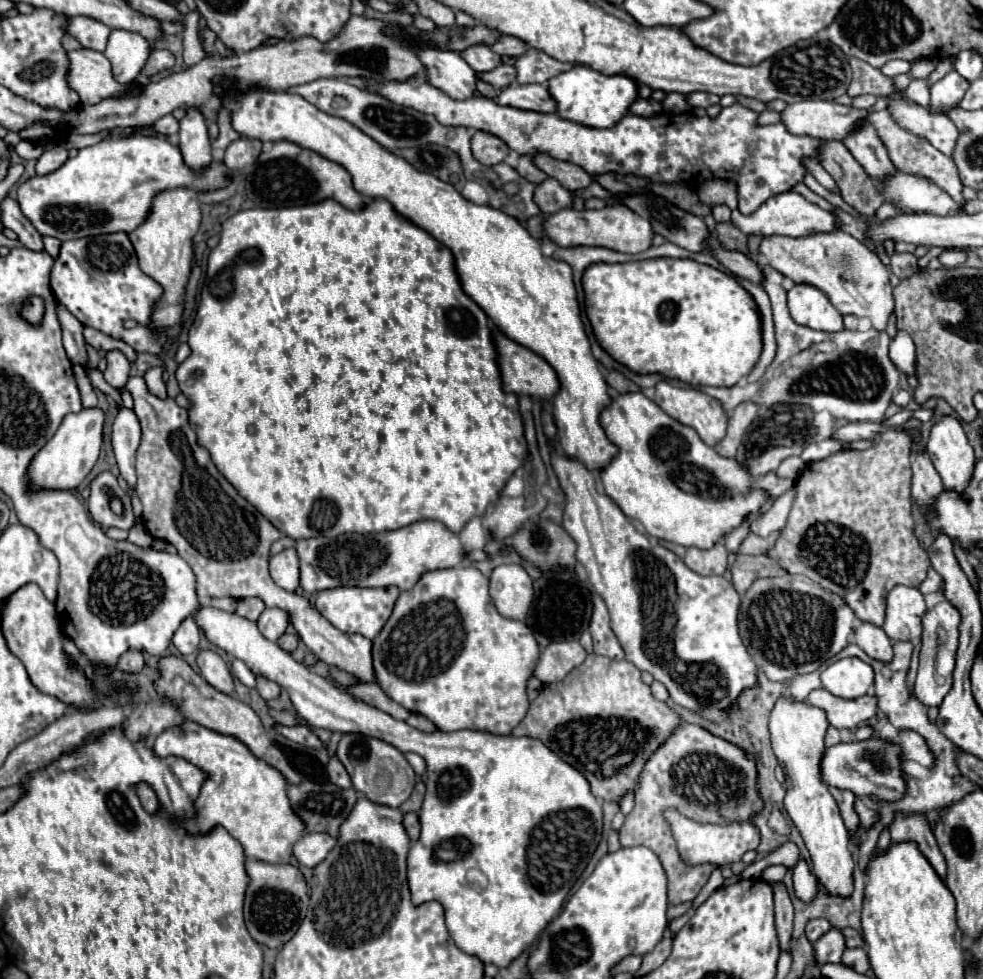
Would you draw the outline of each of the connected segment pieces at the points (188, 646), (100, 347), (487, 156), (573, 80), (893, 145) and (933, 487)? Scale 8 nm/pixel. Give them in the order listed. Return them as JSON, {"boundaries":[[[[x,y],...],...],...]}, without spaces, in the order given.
{"boundaries":[[[[187,617],[179,629],[175,631],[173,635],[173,645],[175,649],[181,653],[181,655],[189,655],[189,653],[195,653],[197,647],[199,647],[199,637],[201,637],[201,631],[199,627],[195,625],[193,617]]],[[[87,327],[87,329],[85,329],[85,341],[87,341],[93,349],[97,349],[97,351],[101,351],[101,353],[121,351],[121,353],[127,357],[129,363],[135,363],[135,359],[137,359],[137,353],[135,353],[127,343],[117,341],[117,339],[109,337],[109,335],[103,335],[103,333],[97,331],[97,329]]],[[[475,131],[473,139],[471,139],[471,151],[473,151],[473,157],[479,163],[497,165],[497,163],[501,163],[507,157],[509,147],[499,137],[495,137],[491,133]]],[[[575,65],[571,71],[565,71],[557,77],[553,77],[547,83],[547,89],[557,103],[557,115],[567,121],[581,123],[585,127],[595,129],[607,129],[613,127],[623,115],[627,115],[631,103],[637,99],[637,83],[623,75],[603,75],[599,71],[593,71],[585,65]]],[[[877,111],[877,113],[871,113],[867,117],[867,121],[871,125],[875,125],[877,133],[879,133],[879,139],[883,141],[883,145],[887,145],[887,153],[891,157],[891,163],[899,169],[899,171],[905,171],[905,173],[917,173],[917,175],[923,175],[931,181],[935,181],[943,191],[947,191],[955,201],[965,201],[963,195],[961,195],[961,181],[959,181],[959,173],[955,169],[955,163],[951,157],[943,155],[941,151],[937,151],[927,139],[923,137],[917,137],[917,135],[911,135],[907,133],[905,129],[901,129],[887,111]]],[[[915,447],[911,453],[911,495],[913,499],[921,503],[931,503],[943,489],[943,481],[935,467],[931,465],[931,459],[927,457],[927,451],[921,447]]]]}

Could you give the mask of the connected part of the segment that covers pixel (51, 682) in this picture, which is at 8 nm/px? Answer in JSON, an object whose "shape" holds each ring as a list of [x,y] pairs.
{"shape":[[[33,583],[21,587],[15,591],[5,603],[3,603],[3,617],[1,617],[3,635],[7,639],[9,651],[21,659],[25,665],[33,685],[47,695],[55,695],[63,703],[69,703],[71,707],[95,707],[97,695],[91,689],[89,679],[77,669],[71,669],[67,665],[67,657],[63,653],[63,633],[59,629],[57,611],[55,605],[45,599],[41,589]]]}

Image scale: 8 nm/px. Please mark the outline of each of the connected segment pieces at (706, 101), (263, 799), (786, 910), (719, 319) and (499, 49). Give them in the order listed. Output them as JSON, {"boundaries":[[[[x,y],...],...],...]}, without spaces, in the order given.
{"boundaries":[[[[689,93],[689,95],[685,95],[685,99],[691,107],[703,107],[703,109],[719,103],[719,97],[711,95],[711,93]]],[[[193,721],[163,731],[153,743],[153,753],[157,757],[181,757],[207,775],[197,797],[197,817],[183,821],[187,833],[205,835],[221,825],[243,845],[247,859],[265,863],[291,861],[293,843],[305,835],[305,825],[293,815],[285,793],[287,781],[277,769],[253,757],[235,737],[219,735]]],[[[775,883],[775,927],[777,927],[779,949],[787,951],[793,933],[793,903],[783,883]]],[[[647,259],[647,261],[633,261],[633,263],[595,263],[583,273],[583,291],[585,291],[585,311],[591,321],[593,333],[599,339],[601,347],[619,363],[629,367],[635,373],[647,375],[647,373],[661,373],[669,379],[679,379],[689,385],[713,385],[713,387],[733,387],[741,377],[749,375],[753,365],[757,363],[761,349],[763,349],[763,329],[761,329],[761,317],[755,299],[739,285],[739,281],[715,267],[701,265],[691,259]]],[[[501,35],[499,41],[495,41],[495,45],[489,45],[489,47],[499,55],[509,55],[509,57],[519,57],[527,51],[527,45],[523,41],[519,41],[517,37],[507,37],[507,35]]]]}

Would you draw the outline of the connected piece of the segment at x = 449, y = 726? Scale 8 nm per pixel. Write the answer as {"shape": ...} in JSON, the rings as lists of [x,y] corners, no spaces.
{"shape":[[[451,567],[425,573],[411,591],[403,591],[395,609],[373,641],[377,685],[411,713],[431,719],[439,731],[485,731],[509,735],[525,717],[527,681],[539,657],[539,645],[523,621],[501,617],[489,597],[489,579],[475,567]]]}

